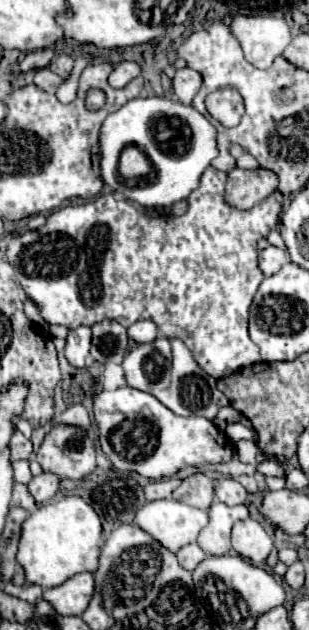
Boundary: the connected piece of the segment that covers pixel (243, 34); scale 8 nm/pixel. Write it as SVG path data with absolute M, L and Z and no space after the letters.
M235 16L231 32L241 42L247 62L255 68L269 68L291 42L289 28L279 18Z

